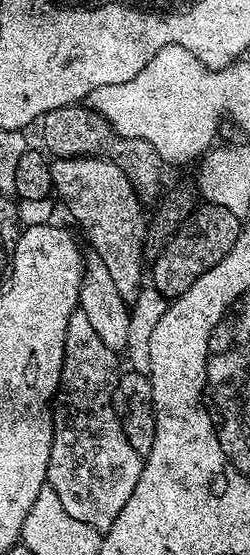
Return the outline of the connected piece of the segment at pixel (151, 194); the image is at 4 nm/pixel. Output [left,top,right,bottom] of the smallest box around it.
[41,106,165,202]

